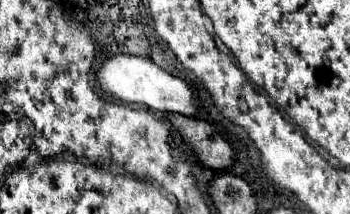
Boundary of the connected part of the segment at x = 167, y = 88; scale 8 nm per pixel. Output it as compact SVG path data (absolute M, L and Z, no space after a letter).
M126 54L110 56L102 64L102 68L98 70L96 76L98 76L98 82L104 92L108 92L110 96L114 96L126 104L146 104L150 110L172 112L172 114L182 114L182 116L198 114L190 86L186 86L184 80L168 74L166 70L162 70L148 58L126 56Z

